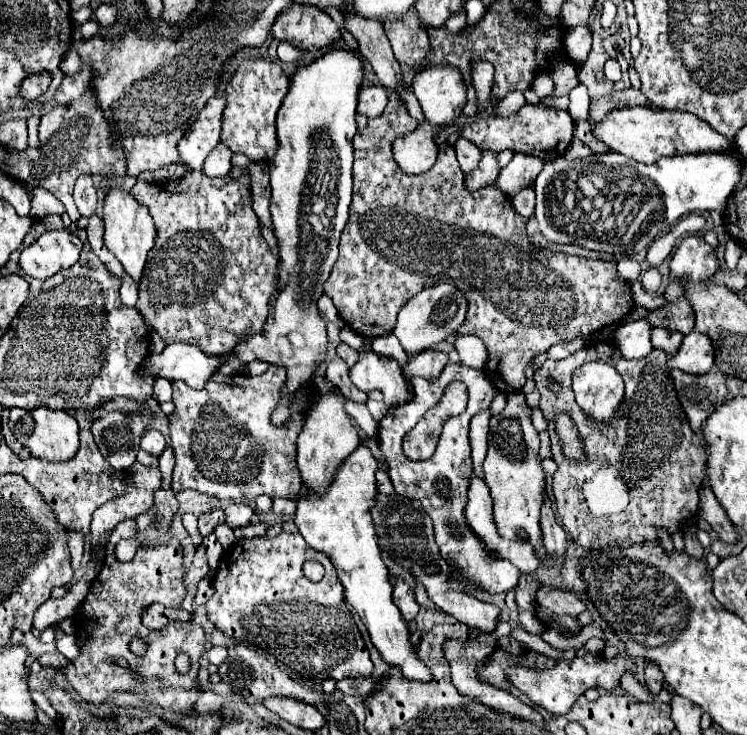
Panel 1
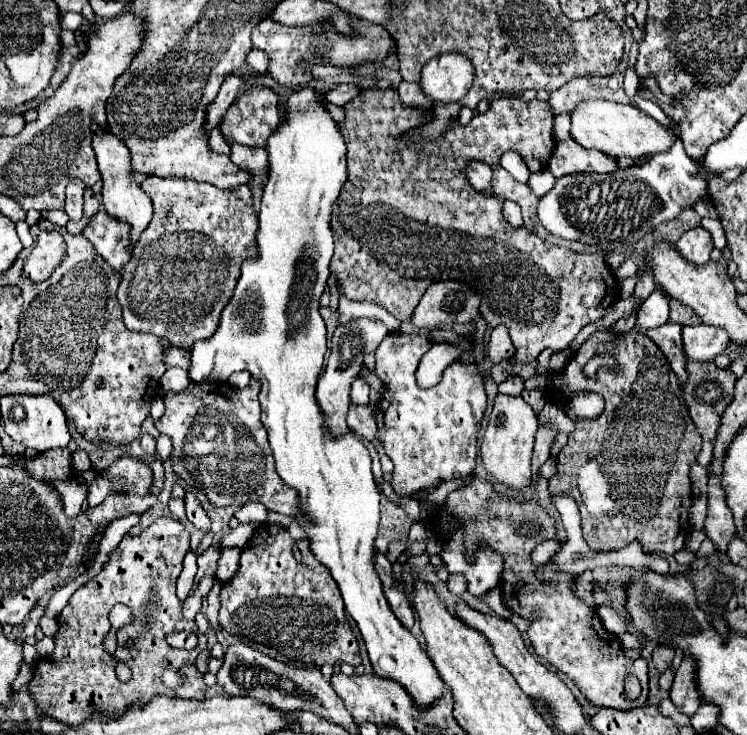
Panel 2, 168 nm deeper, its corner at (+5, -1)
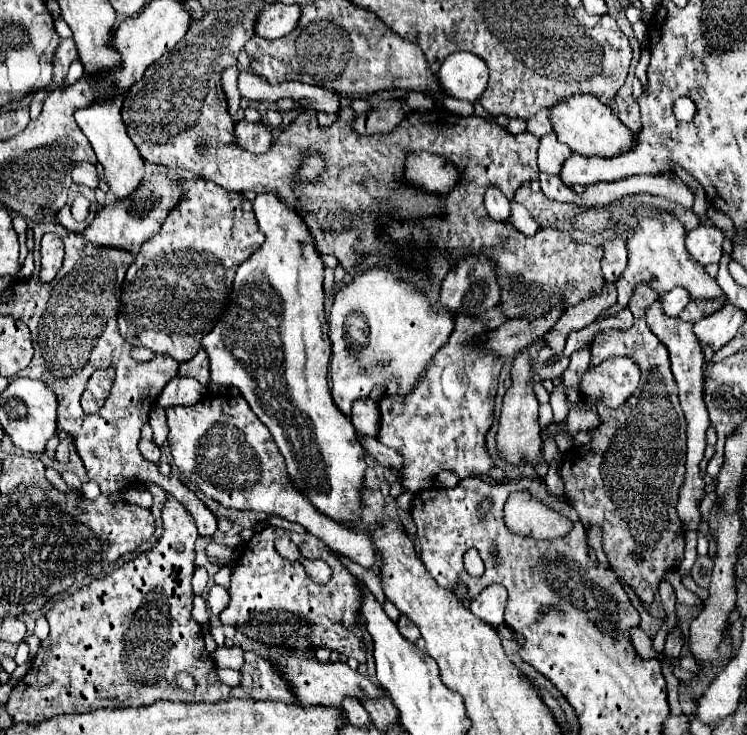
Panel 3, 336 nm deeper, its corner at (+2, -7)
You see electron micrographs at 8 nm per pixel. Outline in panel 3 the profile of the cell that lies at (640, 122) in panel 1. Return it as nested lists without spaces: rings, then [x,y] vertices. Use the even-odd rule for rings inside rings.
[[[577,95],[563,103],[551,107],[551,121],[557,139],[571,147],[573,153],[579,155],[599,155],[599,157],[615,157],[629,153],[637,145],[637,135],[627,129],[621,119],[611,111],[611,107],[597,101],[593,95]]]

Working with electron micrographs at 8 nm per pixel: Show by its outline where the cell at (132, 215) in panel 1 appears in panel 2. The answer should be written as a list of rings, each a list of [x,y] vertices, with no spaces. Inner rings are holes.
[[[92,123],[92,147],[98,159],[98,169],[102,175],[102,203],[104,209],[108,211],[108,215],[122,219],[126,223],[132,225],[130,231],[130,241],[136,243],[140,233],[148,227],[150,219],[152,219],[152,201],[150,197],[142,191],[142,187],[132,179],[132,167],[130,167],[130,151],[128,147],[122,143],[122,139],[118,139],[116,135],[112,135],[108,129],[100,129],[96,123]]]

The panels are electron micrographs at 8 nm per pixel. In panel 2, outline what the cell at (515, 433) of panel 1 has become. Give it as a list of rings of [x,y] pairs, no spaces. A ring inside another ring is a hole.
[[[496,395],[490,423],[484,433],[484,441],[482,441],[482,449],[480,449],[484,467],[496,481],[500,481],[516,491],[530,485],[530,479],[532,479],[530,461],[532,461],[536,429],[538,429],[538,417],[520,395],[518,397]]]

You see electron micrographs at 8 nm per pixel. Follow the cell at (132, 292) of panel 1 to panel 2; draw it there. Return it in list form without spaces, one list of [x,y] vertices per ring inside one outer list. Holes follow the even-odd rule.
[[[100,209],[84,227],[82,235],[116,271],[122,271],[122,265],[130,261],[130,225],[110,219],[106,211]]]

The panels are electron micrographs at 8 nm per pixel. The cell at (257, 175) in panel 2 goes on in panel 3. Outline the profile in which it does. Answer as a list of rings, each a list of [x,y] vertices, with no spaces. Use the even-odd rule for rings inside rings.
[[[239,121],[235,125],[235,141],[241,149],[259,155],[271,147],[271,133],[263,123],[253,125],[247,121]]]

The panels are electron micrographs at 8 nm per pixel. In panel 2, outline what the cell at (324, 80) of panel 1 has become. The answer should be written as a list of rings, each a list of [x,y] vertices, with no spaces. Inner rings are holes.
[[[300,89],[288,99],[286,121],[274,131],[268,139],[268,161],[270,173],[264,185],[262,205],[258,213],[258,253],[254,259],[246,259],[242,263],[242,275],[234,289],[230,303],[224,307],[220,315],[218,331],[210,339],[196,341],[192,347],[192,365],[188,369],[192,381],[226,381],[236,371],[248,371],[254,379],[260,381],[262,395],[262,423],[268,431],[268,441],[274,451],[276,471],[284,483],[294,487],[300,495],[302,517],[286,517],[280,513],[270,513],[268,521],[288,527],[296,521],[310,537],[310,547],[320,563],[324,563],[334,581],[338,583],[346,611],[356,621],[366,649],[374,667],[374,673],[384,679],[392,679],[400,683],[408,695],[414,699],[414,705],[426,709],[434,705],[444,695],[444,681],[440,679],[432,659],[426,651],[422,651],[418,639],[402,627],[396,615],[390,611],[390,605],[384,597],[382,581],[378,579],[372,557],[374,557],[374,539],[380,523],[380,491],[376,489],[370,455],[364,443],[350,431],[346,435],[332,435],[324,425],[322,409],[316,401],[316,383],[322,371],[322,361],[326,353],[326,325],[318,313],[320,295],[326,289],[326,279],[330,275],[330,259],[334,251],[330,215],[332,205],[340,195],[340,189],[346,181],[346,145],[338,131],[336,121],[330,113],[320,105],[324,97],[312,89]]]

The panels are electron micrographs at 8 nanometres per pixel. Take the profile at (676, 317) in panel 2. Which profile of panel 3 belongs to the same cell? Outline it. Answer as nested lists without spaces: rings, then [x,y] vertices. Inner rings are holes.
[[[691,301],[679,315],[681,321],[687,323],[697,323],[707,315],[713,315],[715,311],[721,309],[721,301]]]

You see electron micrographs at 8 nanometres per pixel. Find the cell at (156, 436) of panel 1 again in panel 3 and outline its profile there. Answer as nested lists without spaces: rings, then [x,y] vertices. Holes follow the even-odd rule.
[[[141,439],[141,441],[139,441],[139,449],[141,449],[141,455],[143,455],[147,461],[159,463],[159,457],[161,457],[161,449],[159,449],[159,447],[157,447],[153,441]]]

